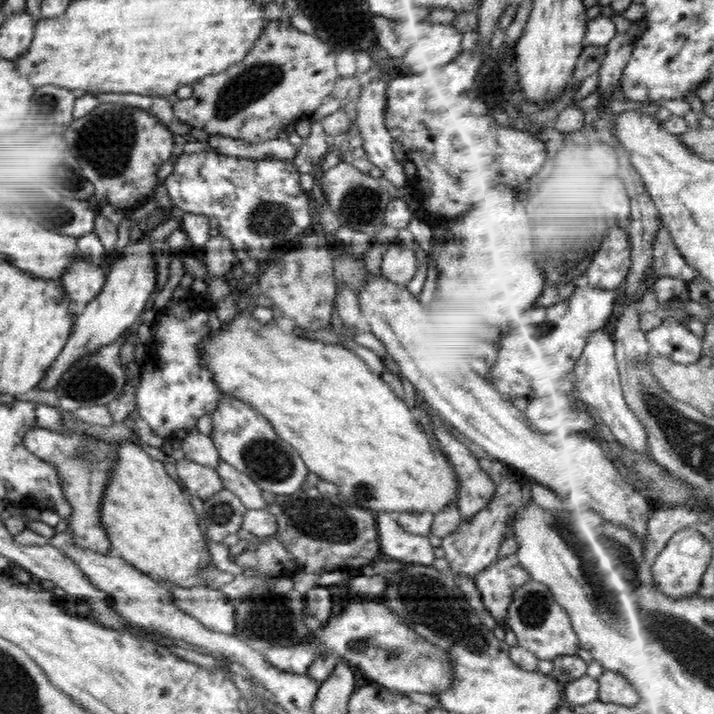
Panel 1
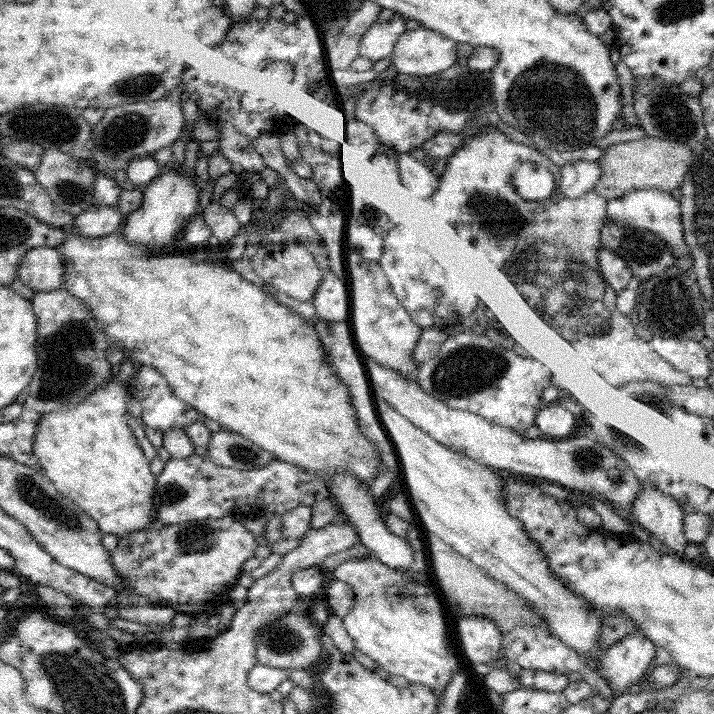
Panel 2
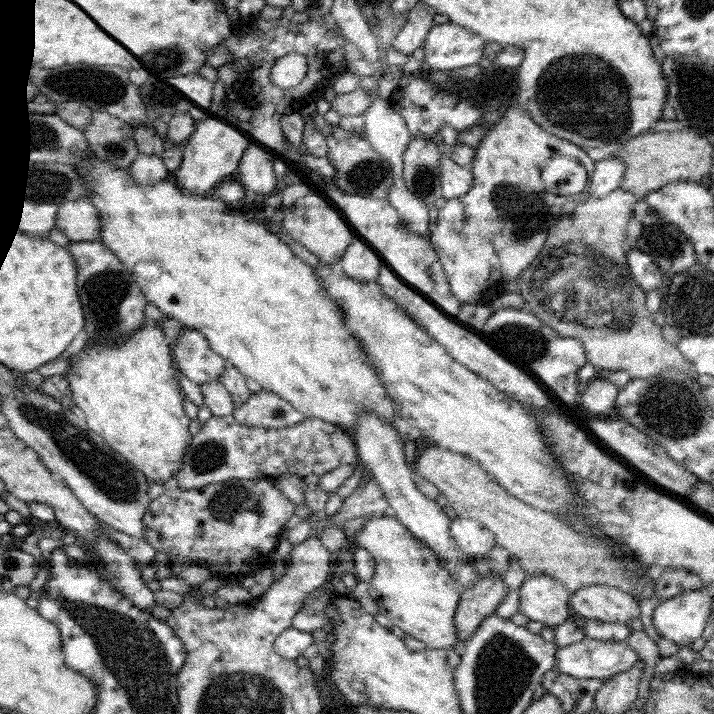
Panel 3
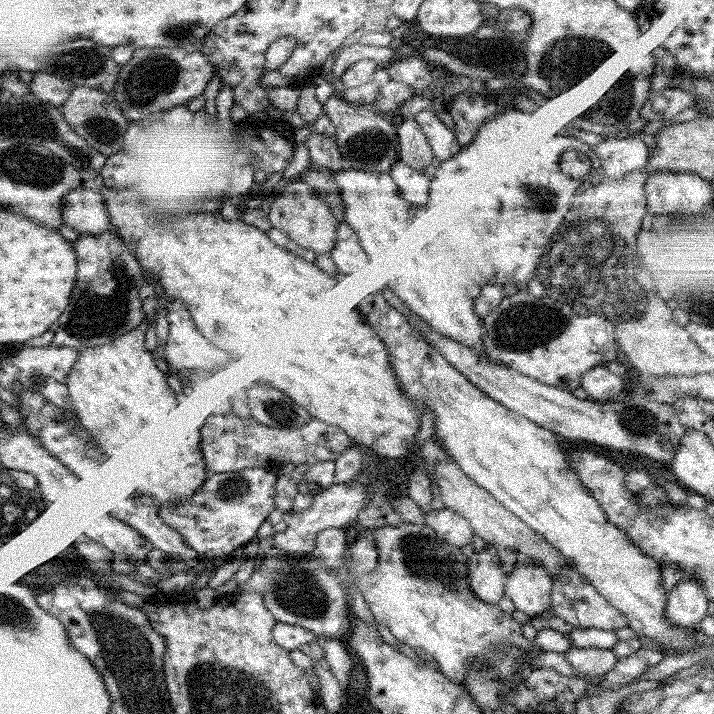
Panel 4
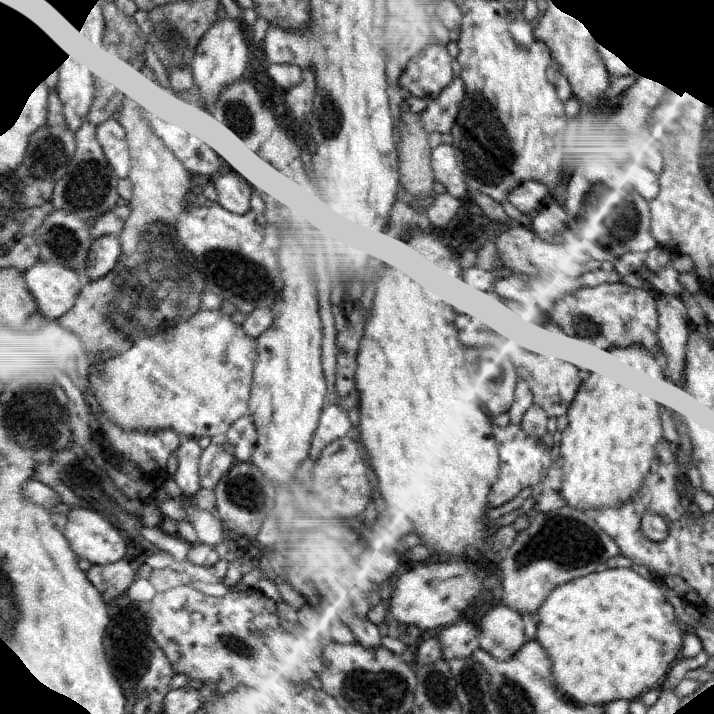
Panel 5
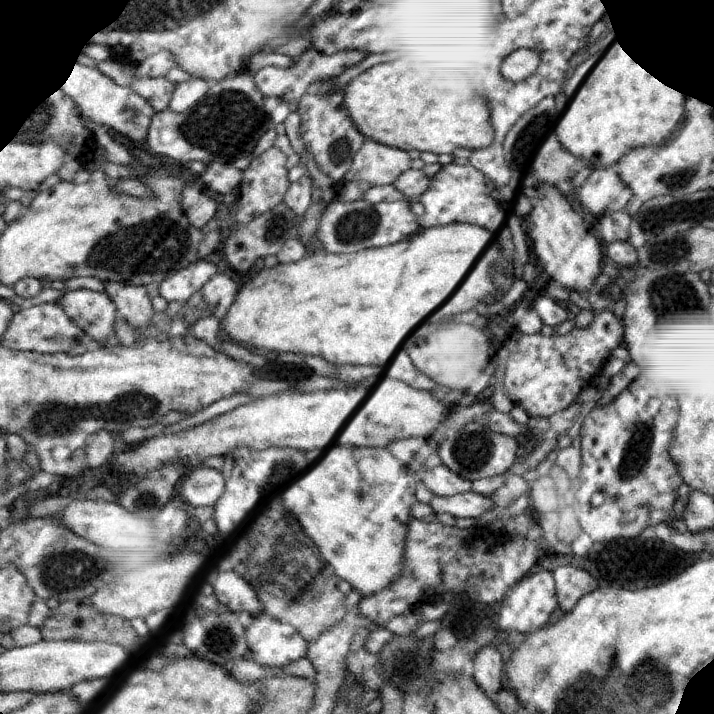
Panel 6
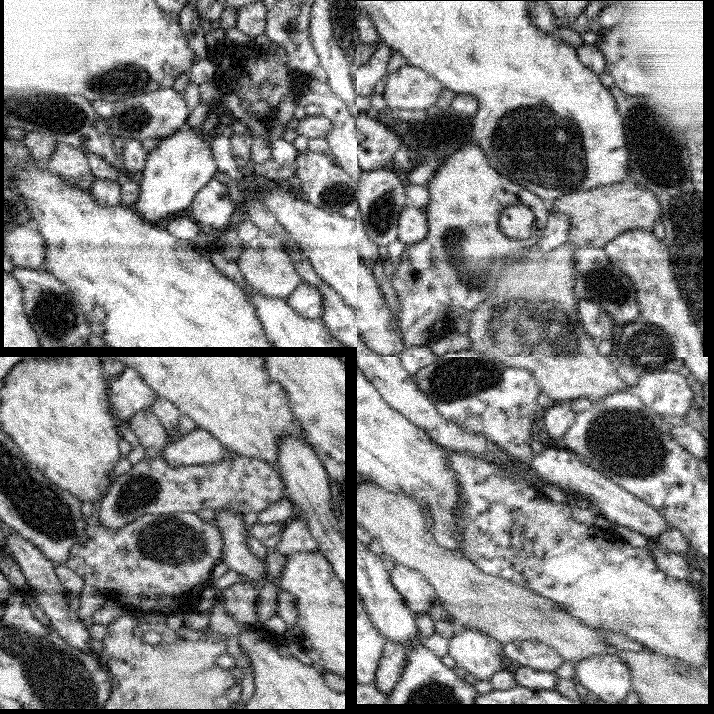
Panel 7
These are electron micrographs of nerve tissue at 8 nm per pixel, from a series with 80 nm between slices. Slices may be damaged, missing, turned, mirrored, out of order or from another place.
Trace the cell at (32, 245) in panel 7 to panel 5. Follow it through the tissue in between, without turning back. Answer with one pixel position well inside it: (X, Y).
(501, 635)

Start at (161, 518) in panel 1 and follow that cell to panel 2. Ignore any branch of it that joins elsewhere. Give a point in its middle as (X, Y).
(89, 453)

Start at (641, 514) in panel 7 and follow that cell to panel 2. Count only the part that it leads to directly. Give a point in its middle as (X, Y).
(578, 464)

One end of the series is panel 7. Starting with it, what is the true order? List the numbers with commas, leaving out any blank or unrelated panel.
7, 3, 2, 4, 5, 6, 1

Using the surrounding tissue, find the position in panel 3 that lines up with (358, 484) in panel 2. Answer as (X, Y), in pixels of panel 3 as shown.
(393, 445)

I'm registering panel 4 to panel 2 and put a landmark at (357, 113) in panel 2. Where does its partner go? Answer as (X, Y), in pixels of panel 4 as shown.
(388, 72)

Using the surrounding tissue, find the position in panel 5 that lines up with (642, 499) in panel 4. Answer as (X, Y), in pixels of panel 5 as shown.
(288, 56)

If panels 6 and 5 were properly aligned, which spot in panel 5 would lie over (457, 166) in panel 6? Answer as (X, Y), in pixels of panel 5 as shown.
(549, 460)

